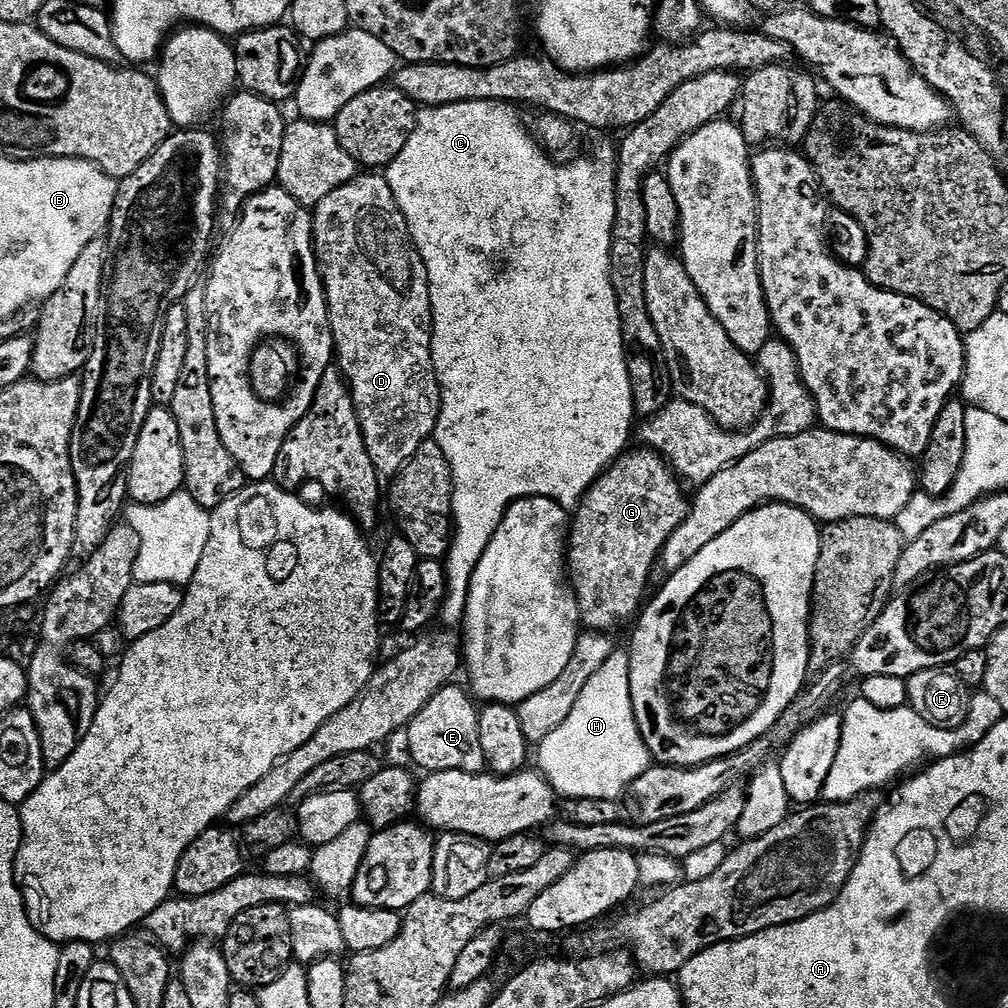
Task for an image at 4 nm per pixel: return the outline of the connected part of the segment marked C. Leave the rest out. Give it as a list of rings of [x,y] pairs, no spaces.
[[[471,100],[470,102],[458,102],[457,104],[438,106],[437,108],[421,107],[416,118],[414,134],[410,134],[410,142],[406,142],[406,146],[402,146],[402,154],[398,154],[398,158],[394,158],[394,162],[390,162],[386,169],[388,185],[390,186],[390,190],[394,190],[394,198],[406,218],[408,229],[412,235],[413,242],[416,243],[418,254],[422,254],[422,262],[426,262],[426,274],[430,282],[432,361],[434,362],[436,377],[440,383],[440,417],[436,423],[434,438],[438,442],[438,446],[442,446],[442,454],[446,454],[446,458],[452,467],[452,518],[454,521],[452,549],[449,550],[446,557],[448,597],[444,603],[443,610],[439,614],[439,619],[441,621],[445,620],[448,624],[456,625],[459,625],[464,619],[464,611],[468,605],[468,587],[472,581],[474,570],[478,566],[482,554],[486,554],[486,546],[490,546],[490,538],[494,538],[494,530],[498,530],[498,526],[502,522],[506,510],[516,500],[522,500],[527,496],[545,496],[554,502],[558,502],[566,509],[575,509],[580,501],[584,499],[585,494],[591,490],[592,484],[620,459],[622,453],[629,447],[628,435],[631,432],[633,435],[634,432],[634,424],[632,428],[634,409],[632,407],[632,383],[630,382],[630,374],[628,373],[628,354],[624,350],[620,311],[618,310],[618,302],[616,301],[614,286],[610,278],[610,238],[614,230],[614,216],[616,214],[616,161],[610,155],[609,157],[596,156],[592,161],[576,158],[571,162],[557,162],[544,151],[543,147],[538,143],[537,137],[529,129],[529,133],[524,129],[524,124],[520,121],[520,116],[516,112],[519,111],[513,105],[499,104],[497,100]]]

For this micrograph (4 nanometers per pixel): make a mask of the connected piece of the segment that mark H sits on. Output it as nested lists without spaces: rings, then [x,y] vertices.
[[[617,650],[606,658],[605,664],[598,669],[598,674],[586,682],[582,694],[578,694],[578,702],[574,702],[574,710],[570,710],[570,718],[550,734],[538,746],[540,752],[539,771],[548,785],[555,790],[557,797],[569,800],[582,798],[602,798],[619,801],[627,793],[628,788],[642,774],[646,774],[653,763],[646,742],[640,733],[640,727],[634,714],[632,695],[630,694],[630,658],[628,652]]]

